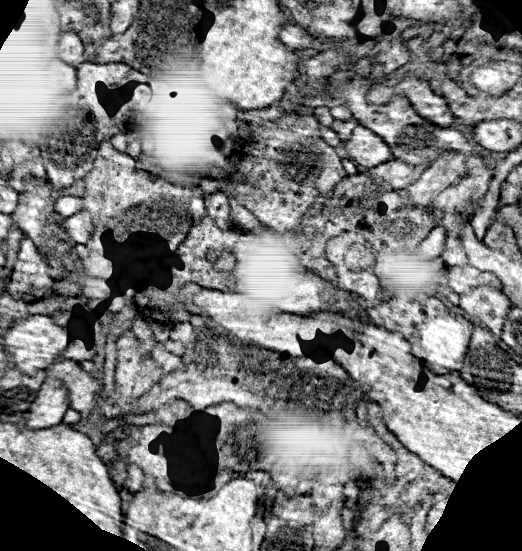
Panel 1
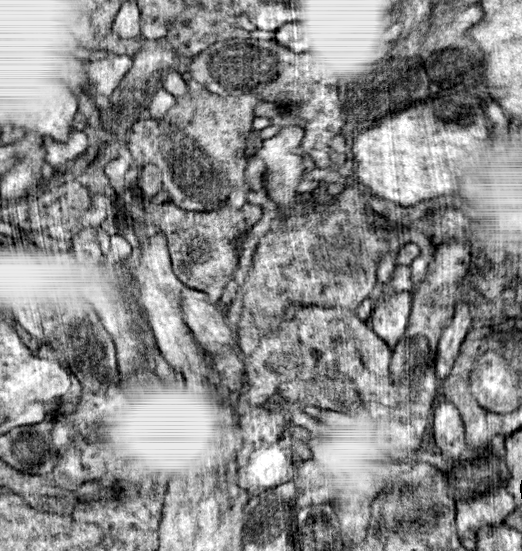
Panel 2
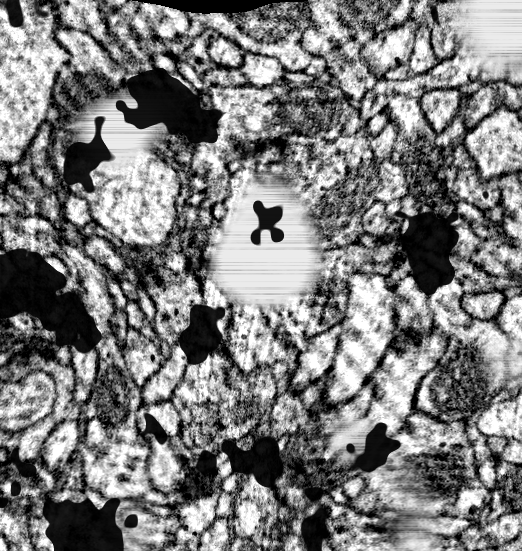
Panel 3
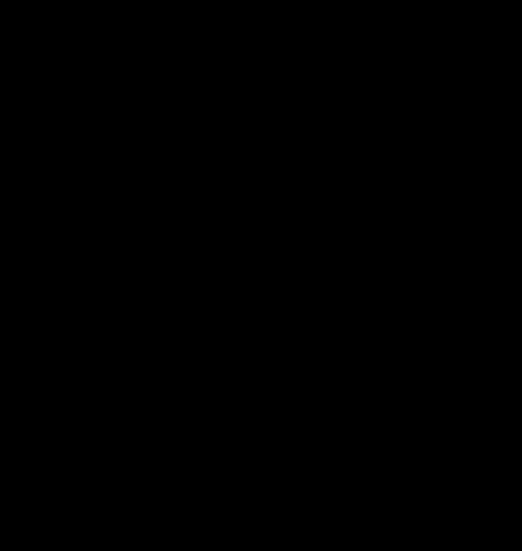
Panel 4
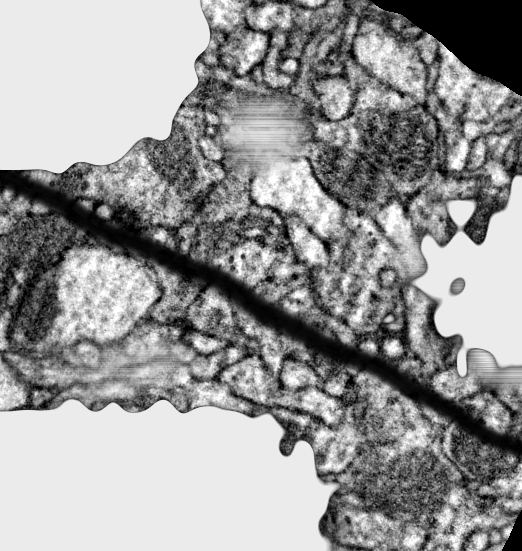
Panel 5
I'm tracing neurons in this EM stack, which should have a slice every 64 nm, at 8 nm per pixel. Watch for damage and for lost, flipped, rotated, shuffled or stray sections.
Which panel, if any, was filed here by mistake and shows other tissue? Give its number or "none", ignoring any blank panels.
none

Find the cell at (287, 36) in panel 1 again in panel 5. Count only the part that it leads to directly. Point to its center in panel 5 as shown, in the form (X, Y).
(86, 353)

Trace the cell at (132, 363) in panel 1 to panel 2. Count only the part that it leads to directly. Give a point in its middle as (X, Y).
(63, 224)

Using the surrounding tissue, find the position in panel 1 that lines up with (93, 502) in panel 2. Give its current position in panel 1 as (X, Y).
(364, 514)

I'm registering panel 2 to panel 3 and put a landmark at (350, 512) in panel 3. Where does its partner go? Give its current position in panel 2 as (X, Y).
(148, 481)

